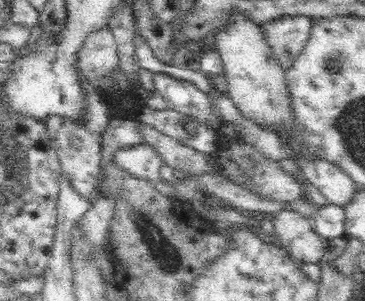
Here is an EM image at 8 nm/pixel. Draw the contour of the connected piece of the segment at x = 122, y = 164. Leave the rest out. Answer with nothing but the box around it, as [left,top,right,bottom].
[111,142,163,184]

